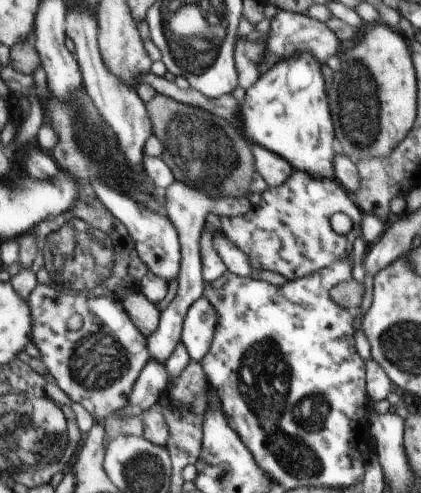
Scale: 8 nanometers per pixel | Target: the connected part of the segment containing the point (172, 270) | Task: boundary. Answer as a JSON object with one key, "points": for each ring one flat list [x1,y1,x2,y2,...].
{"points":[[90,178,88,183,92,186,92,190,98,194,98,198,102,200,105,208,110,210,120,222,124,223,132,240,134,240,135,249,138,250,140,260,148,265,149,271,156,274,156,276,160,276,160,278,164,278,168,283,175,279,178,280,182,256,177,230,169,217,166,214,146,210,144,204,140,204,136,200,130,200,130,196,126,196,126,194,120,194,120,192,116,194,114,190,110,190,98,178]]}

